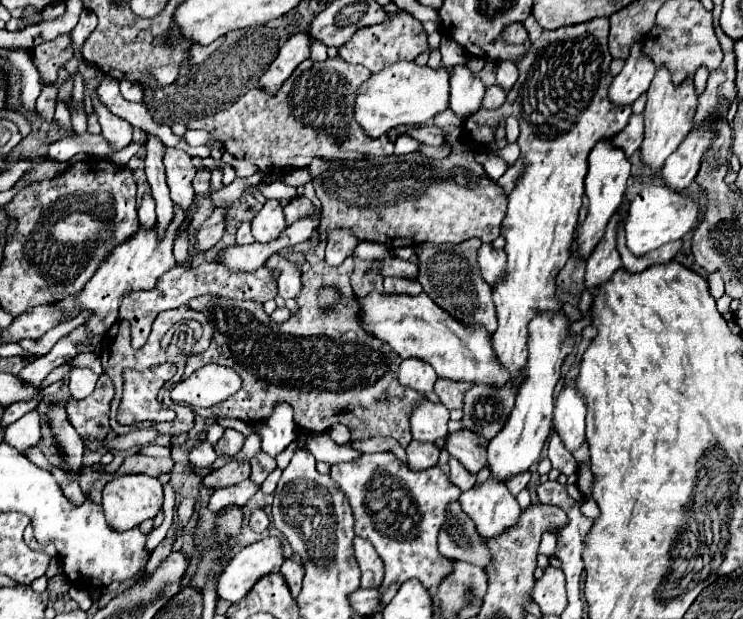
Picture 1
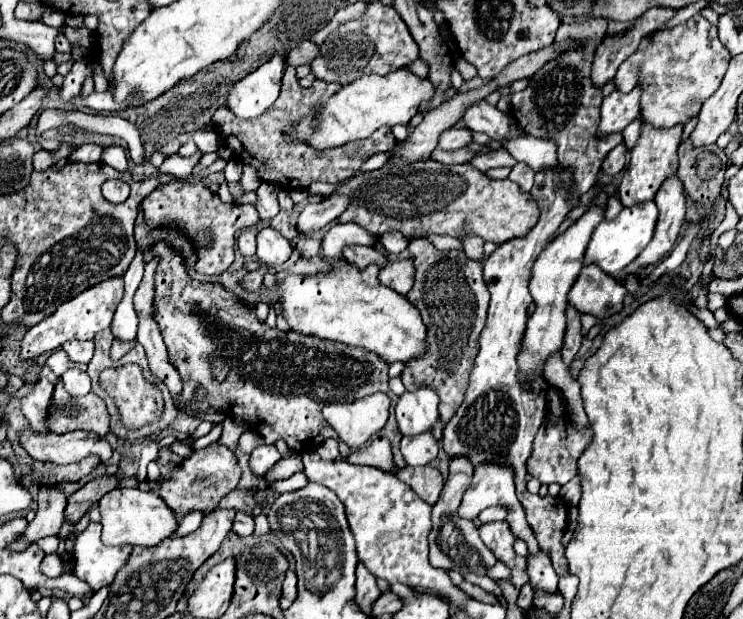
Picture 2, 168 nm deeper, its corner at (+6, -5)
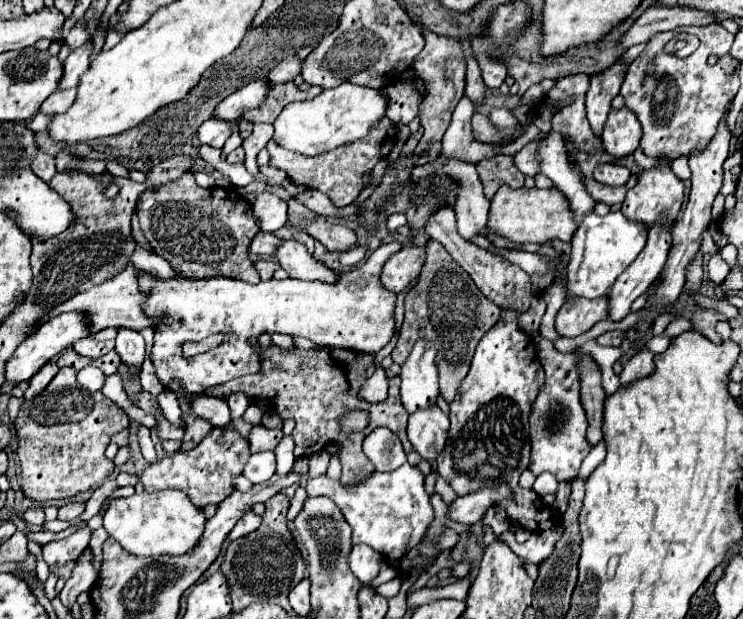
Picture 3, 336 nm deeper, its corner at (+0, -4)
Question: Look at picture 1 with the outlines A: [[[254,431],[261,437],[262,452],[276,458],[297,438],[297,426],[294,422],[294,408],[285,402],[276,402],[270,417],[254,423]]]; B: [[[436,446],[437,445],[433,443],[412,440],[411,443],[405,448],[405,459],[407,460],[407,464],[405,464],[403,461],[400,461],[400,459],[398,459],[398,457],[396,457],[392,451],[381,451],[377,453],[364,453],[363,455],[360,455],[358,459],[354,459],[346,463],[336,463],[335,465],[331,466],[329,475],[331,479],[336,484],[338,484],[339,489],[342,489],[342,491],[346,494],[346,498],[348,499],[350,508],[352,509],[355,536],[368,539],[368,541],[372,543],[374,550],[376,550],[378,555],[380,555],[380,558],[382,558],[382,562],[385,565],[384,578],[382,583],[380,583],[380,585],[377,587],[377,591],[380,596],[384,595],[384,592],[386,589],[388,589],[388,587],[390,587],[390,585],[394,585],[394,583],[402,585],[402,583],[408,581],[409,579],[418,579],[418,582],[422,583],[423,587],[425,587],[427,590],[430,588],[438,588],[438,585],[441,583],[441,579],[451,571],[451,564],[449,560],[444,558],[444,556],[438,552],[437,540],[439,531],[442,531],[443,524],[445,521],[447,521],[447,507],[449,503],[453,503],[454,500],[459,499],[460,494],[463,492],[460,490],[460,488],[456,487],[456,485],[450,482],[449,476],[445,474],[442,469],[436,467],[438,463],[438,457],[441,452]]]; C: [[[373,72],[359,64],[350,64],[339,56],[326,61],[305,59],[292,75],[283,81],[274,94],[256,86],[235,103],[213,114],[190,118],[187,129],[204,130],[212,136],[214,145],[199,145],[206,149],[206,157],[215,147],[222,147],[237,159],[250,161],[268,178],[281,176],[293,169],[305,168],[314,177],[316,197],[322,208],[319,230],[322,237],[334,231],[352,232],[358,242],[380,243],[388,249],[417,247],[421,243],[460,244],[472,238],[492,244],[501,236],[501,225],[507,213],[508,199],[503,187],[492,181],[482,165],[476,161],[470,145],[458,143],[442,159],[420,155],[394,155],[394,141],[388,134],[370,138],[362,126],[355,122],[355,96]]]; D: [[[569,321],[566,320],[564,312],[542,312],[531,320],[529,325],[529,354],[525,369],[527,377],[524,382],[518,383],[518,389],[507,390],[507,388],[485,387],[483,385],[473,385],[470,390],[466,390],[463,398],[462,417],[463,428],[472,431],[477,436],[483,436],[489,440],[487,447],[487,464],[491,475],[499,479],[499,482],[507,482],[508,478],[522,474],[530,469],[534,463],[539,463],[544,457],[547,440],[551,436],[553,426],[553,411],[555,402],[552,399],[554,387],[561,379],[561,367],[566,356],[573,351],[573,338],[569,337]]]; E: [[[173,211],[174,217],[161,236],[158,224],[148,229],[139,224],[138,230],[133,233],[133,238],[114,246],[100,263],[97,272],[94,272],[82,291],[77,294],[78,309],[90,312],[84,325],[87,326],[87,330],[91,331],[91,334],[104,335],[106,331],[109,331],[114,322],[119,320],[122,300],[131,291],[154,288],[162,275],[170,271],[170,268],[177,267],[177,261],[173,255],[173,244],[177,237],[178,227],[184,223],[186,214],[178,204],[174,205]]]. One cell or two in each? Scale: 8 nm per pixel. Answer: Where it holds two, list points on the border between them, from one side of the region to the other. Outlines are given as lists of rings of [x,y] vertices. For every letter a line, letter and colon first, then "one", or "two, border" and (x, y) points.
A: one
B: two, border (407, 464), (409, 468), (417, 471), (435, 467)
C: two, border (392, 154), (356, 159), (314, 157), (306, 167)
D: two, border (516, 391), (514, 404), (509, 412), (509, 416), (501, 428), (489, 440)
E: one

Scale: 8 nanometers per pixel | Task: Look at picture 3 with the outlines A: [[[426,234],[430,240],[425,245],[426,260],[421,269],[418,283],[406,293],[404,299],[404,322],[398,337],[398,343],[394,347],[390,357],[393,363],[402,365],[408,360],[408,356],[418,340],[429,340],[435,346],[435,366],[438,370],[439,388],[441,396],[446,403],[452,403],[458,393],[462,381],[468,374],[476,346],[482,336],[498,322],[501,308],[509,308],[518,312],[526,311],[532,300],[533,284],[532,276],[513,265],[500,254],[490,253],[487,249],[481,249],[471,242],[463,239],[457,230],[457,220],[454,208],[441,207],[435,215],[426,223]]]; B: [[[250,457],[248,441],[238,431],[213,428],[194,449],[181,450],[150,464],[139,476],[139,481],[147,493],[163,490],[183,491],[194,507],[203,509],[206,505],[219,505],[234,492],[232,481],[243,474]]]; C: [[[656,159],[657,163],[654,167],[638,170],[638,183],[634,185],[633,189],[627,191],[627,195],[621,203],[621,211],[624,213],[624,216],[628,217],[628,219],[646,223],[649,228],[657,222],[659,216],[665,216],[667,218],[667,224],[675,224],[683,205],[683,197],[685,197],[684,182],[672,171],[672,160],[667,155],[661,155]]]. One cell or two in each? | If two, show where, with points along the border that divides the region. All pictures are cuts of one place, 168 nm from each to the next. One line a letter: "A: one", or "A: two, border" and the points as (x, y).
A: two, border (430, 238), (437, 240), (465, 270), (477, 288), (501, 307)
B: one
C: one

